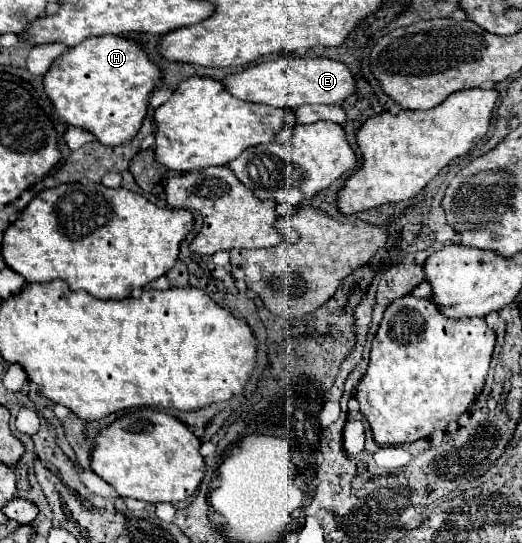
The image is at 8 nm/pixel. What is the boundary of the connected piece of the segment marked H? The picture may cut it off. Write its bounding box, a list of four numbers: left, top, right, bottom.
[44,35,162,145]

